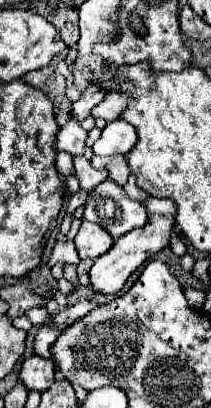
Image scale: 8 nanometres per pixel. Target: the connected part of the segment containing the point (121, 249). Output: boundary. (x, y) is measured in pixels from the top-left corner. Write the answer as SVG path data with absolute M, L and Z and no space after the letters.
M149 197L145 201L145 207L149 213L149 221L143 227L137 227L131 233L125 233L123 237L119 237L107 253L103 253L101 257L95 259L95 265L91 267L89 275L91 275L91 285L97 293L105 293L105 295L119 293L121 287L125 285L125 281L131 277L131 273L137 267L141 267L149 257L153 257L155 253L159 253L163 247L169 245L169 237L171 237L171 231L175 225L177 205L173 205L171 199Z

